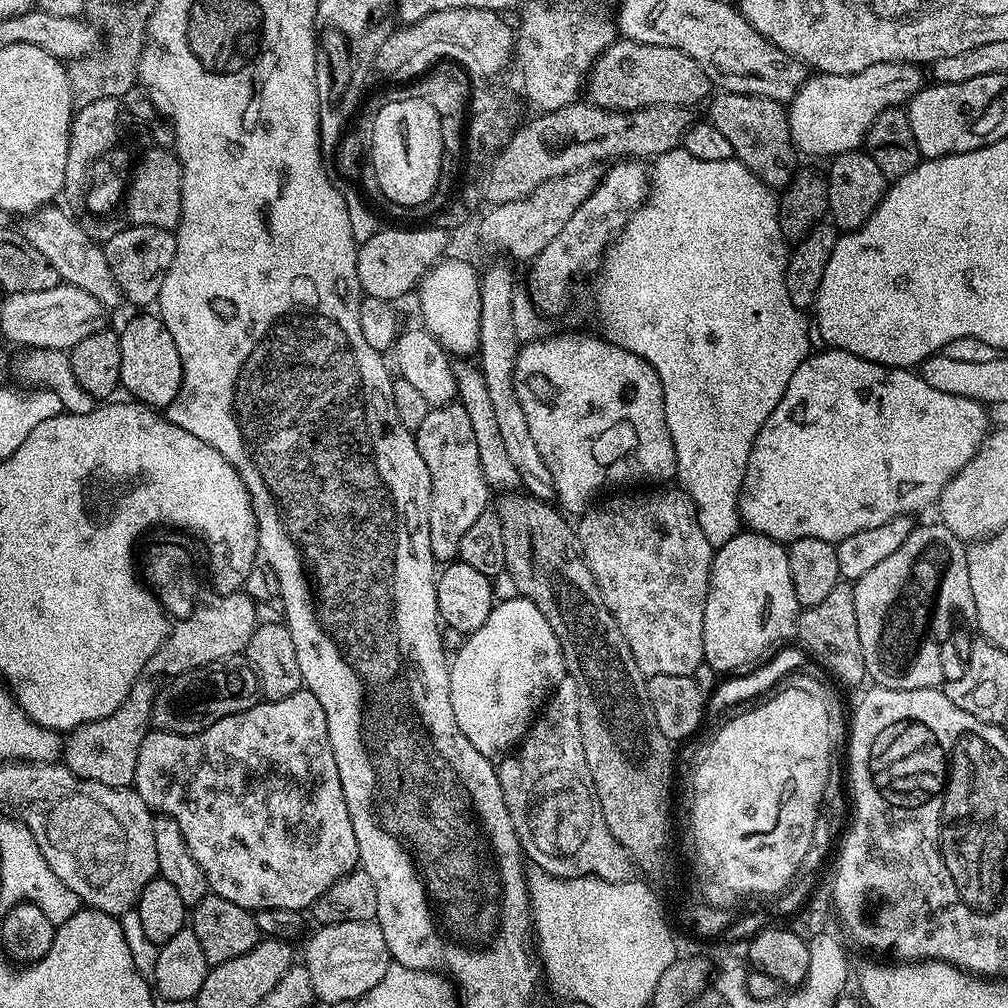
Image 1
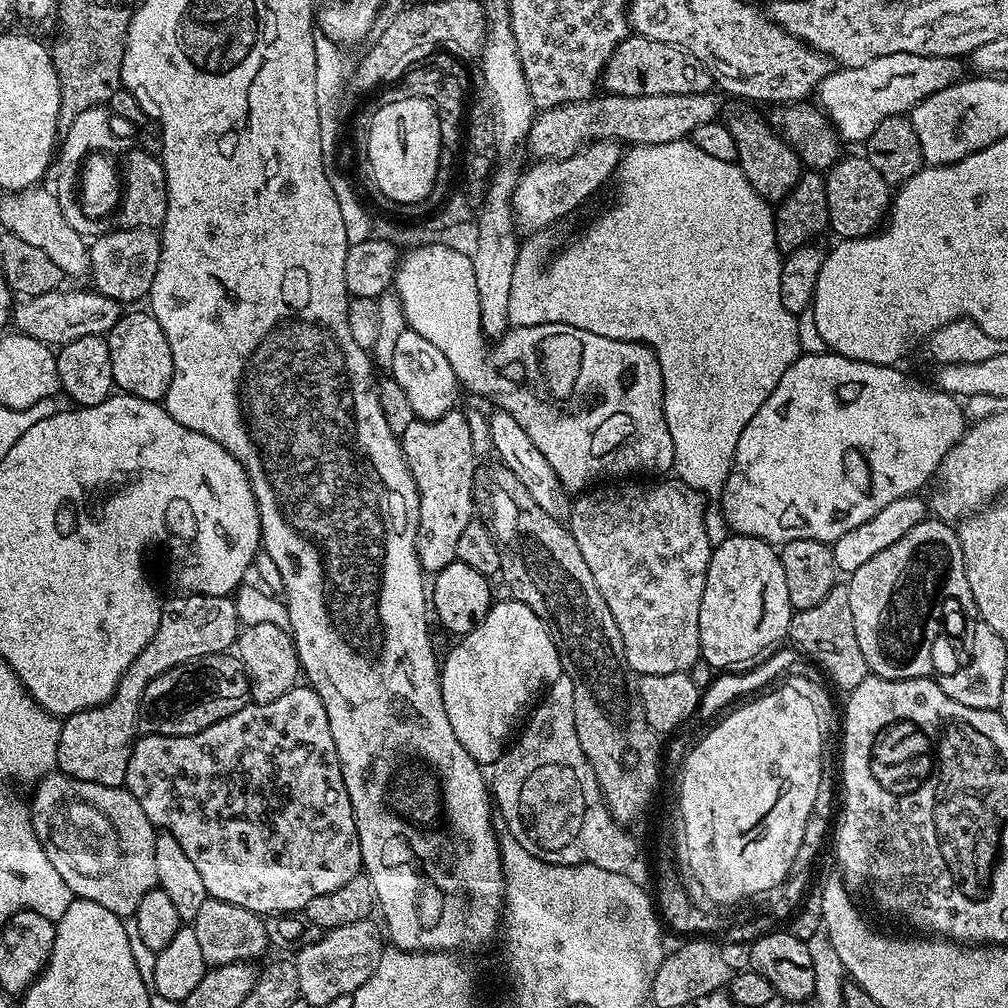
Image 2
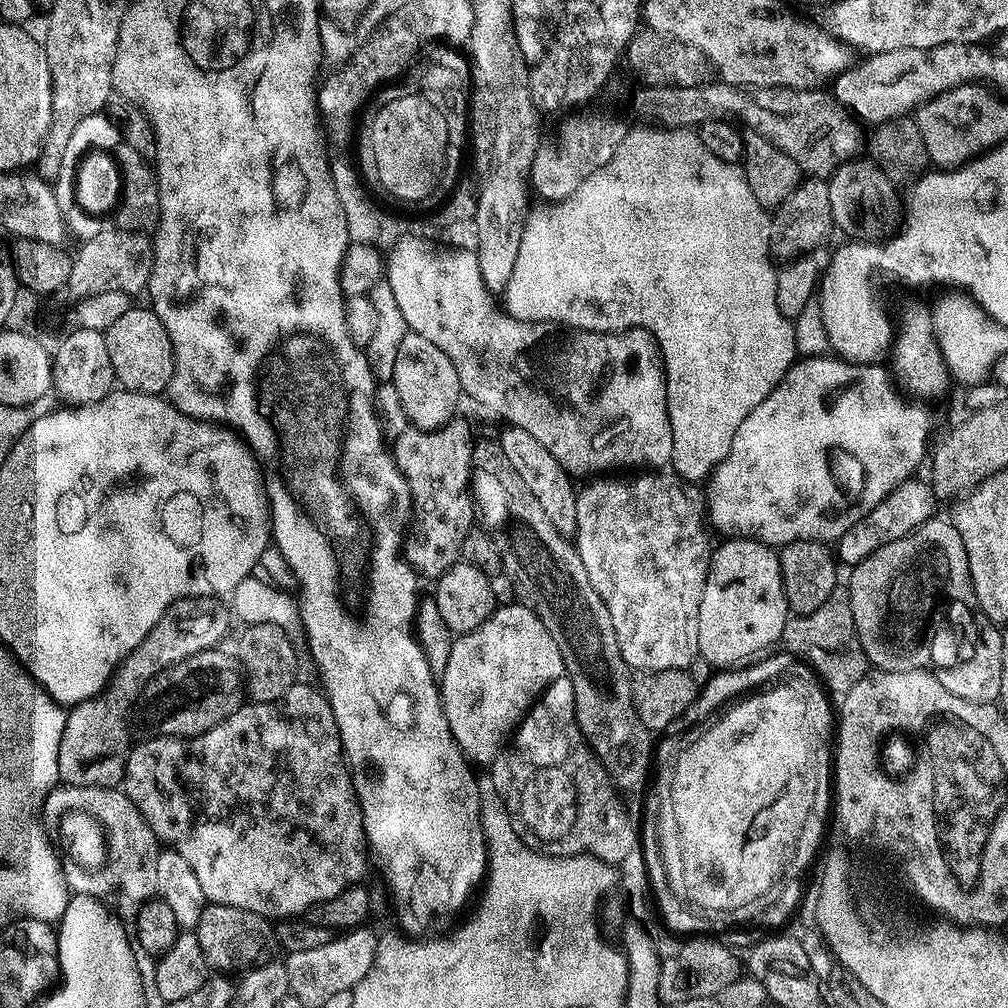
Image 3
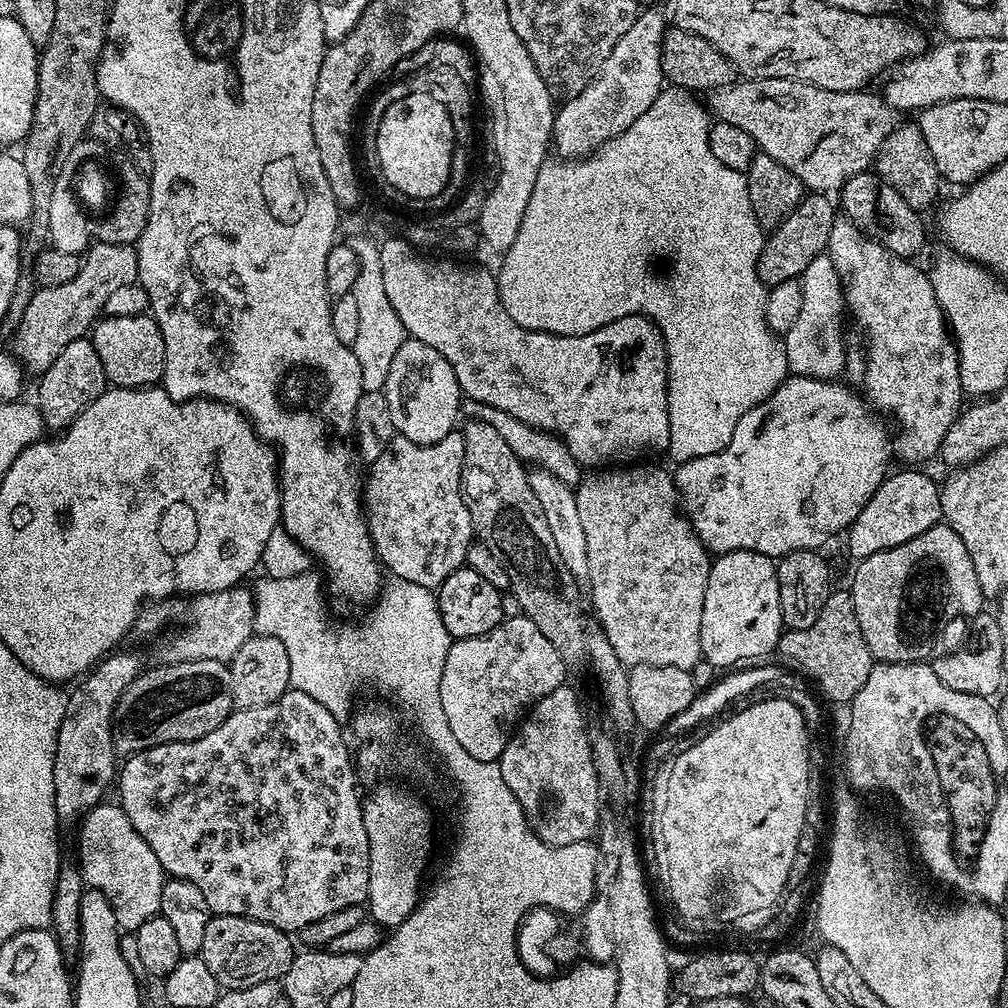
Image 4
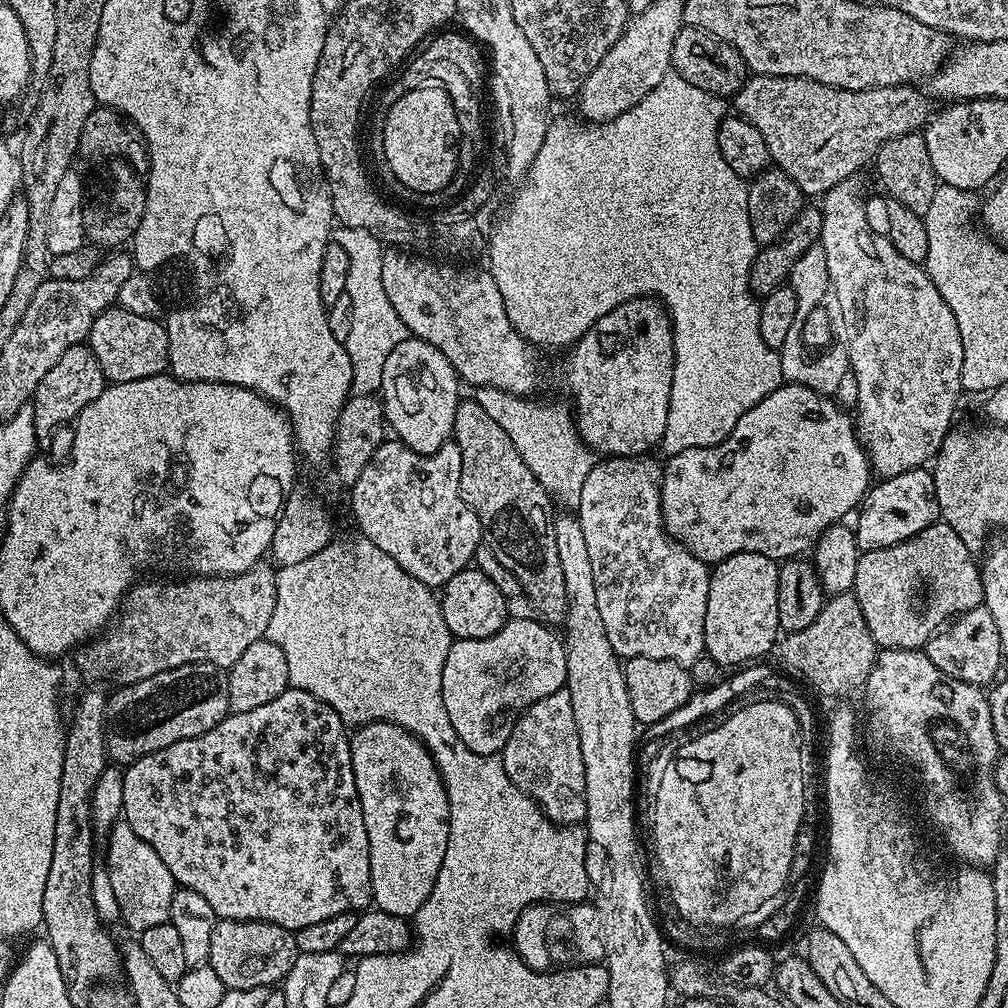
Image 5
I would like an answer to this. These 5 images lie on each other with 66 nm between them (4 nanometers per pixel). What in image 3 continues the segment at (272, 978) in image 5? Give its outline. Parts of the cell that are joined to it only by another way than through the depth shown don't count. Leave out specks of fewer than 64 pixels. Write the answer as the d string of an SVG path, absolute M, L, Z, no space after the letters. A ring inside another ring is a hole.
M205 903L194 934L198 938L198 946L202 946L209 969L216 974L247 974L269 963L273 959L272 951L278 948L277 933L265 917L234 906Z

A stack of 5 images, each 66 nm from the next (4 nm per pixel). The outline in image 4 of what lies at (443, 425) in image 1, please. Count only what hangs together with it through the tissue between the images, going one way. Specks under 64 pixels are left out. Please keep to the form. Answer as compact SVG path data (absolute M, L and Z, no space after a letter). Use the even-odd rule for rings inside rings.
M454 430L450 434L446 434L446 438L442 438L442 442L434 442L433 444L419 444L418 442L410 442L410 438L401 436L399 434L393 436L392 441L385 444L383 448L379 449L378 455L375 457L376 461L372 464L372 469L369 470L368 476L366 472L366 479L362 484L362 503L368 521L368 532L372 535L372 544L376 547L376 555L380 557L380 563L385 569L392 571L391 575L398 580L405 580L406 582L414 582L418 586L426 586L427 588L436 590L439 589L442 582L446 582L446 578L450 578L450 574L454 574L454 570L465 567L468 558L468 547L474 543L474 529L472 527L472 512L468 509L468 504L464 501L464 494L460 490L460 479L462 478L462 470L464 469L464 434L463 431Z

